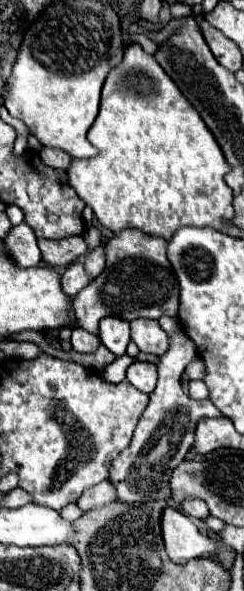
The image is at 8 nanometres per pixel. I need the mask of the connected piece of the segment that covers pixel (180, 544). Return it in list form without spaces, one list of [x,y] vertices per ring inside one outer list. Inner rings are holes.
[[[168,507],[162,513],[162,537],[168,557],[178,565],[188,563],[190,559],[218,557],[220,553],[220,541],[202,535],[194,521],[174,507]]]

